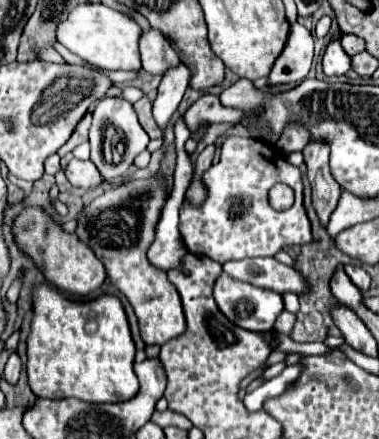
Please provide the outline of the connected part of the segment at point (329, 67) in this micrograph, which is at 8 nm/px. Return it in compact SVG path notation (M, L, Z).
M334 40L332 44L328 44L322 58L322 66L326 76L342 76L350 70L350 56L342 50L340 40Z

